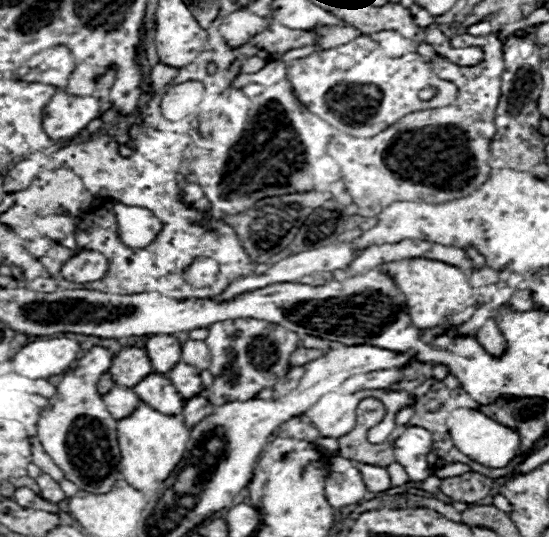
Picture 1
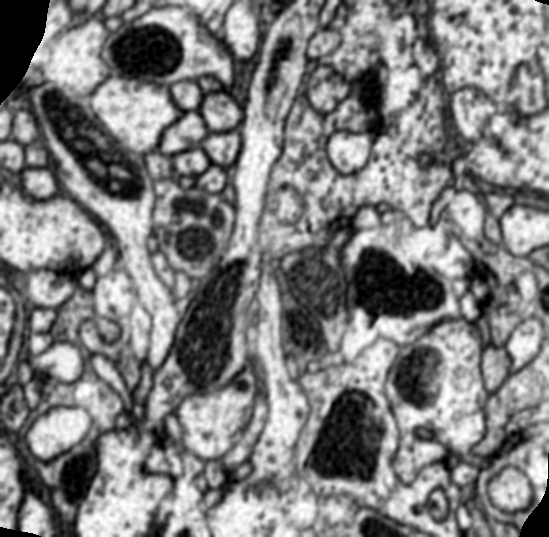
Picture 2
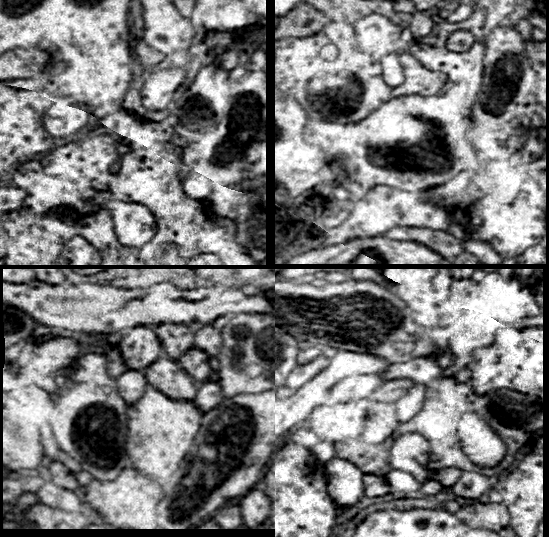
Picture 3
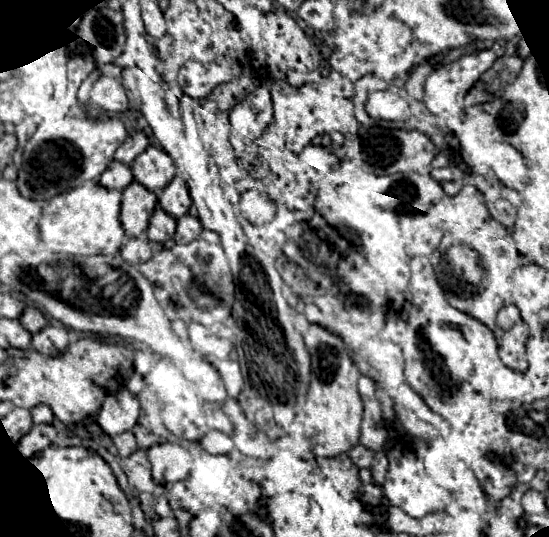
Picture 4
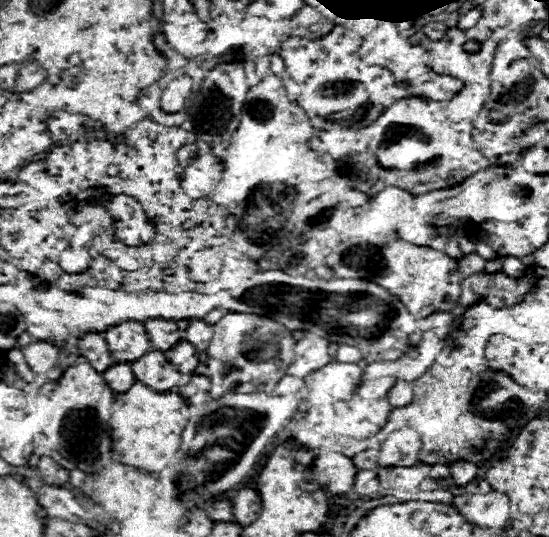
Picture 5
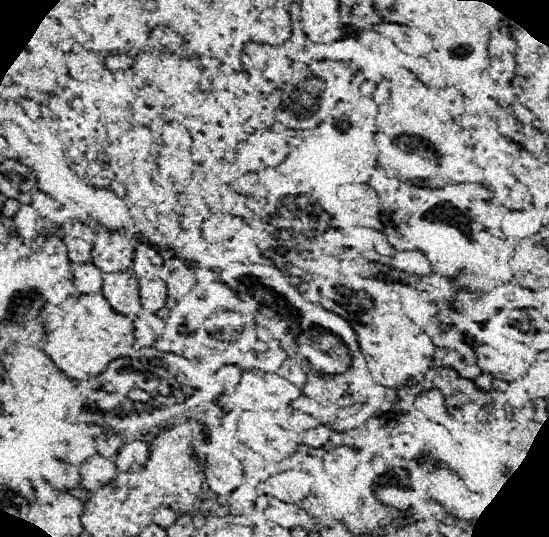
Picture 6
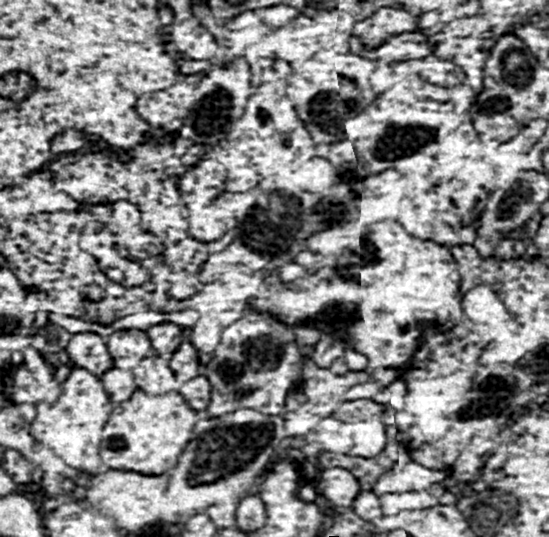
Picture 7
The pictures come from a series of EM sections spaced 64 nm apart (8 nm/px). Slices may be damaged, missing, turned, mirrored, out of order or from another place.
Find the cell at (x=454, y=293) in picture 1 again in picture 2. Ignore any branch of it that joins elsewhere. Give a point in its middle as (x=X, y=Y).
(x=211, y=424)

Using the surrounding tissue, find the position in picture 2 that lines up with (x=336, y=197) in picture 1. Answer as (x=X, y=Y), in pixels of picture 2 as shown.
(x=325, y=353)

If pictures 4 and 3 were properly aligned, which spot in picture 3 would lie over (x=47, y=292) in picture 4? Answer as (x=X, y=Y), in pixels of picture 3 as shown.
(x=211, y=489)

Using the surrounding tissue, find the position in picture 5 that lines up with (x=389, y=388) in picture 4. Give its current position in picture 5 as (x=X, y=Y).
(x=422, y=217)

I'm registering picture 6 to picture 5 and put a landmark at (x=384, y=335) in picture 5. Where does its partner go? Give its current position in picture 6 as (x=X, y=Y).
(x=335, y=381)

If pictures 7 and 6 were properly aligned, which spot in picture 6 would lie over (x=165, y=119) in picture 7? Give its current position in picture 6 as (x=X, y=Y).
(x=260, y=76)

